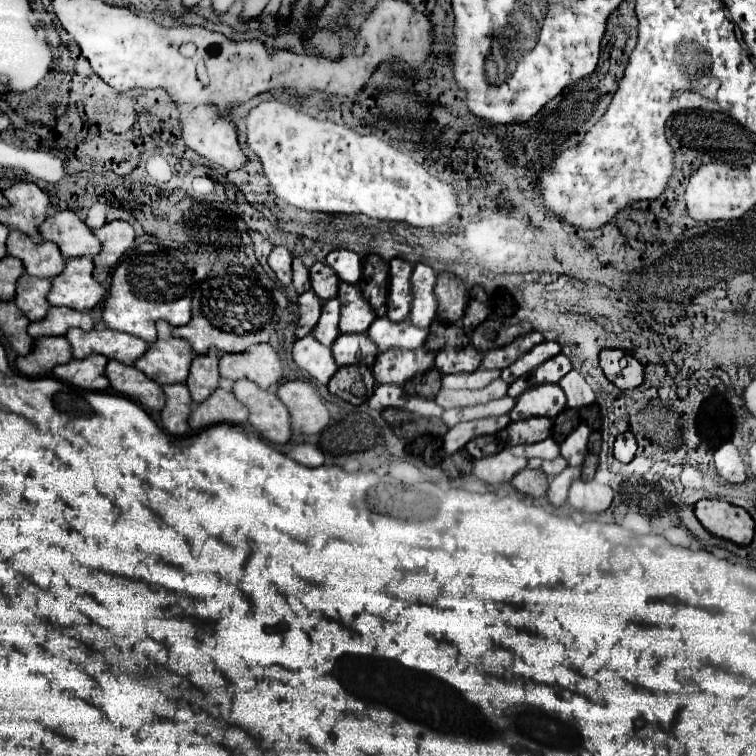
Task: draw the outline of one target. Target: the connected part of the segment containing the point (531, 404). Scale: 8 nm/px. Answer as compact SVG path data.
M539 384L525 390L515 408L509 412L511 420L525 420L531 416L555 418L565 408L565 394L559 384Z

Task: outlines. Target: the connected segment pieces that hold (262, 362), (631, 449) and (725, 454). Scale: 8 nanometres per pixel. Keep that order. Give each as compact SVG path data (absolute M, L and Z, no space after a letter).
M271 344L251 346L245 354L223 354L219 358L219 372L223 378L251 380L265 390L283 376L279 354Z
M625 432L625 434L617 436L613 454L619 462L625 462L625 464L631 462L633 456L635 456L635 450L637 450L637 442L635 442L635 436L631 432Z
M727 442L715 452L715 468L719 476L731 484L743 484L747 480L747 470L745 462L739 454L739 450Z

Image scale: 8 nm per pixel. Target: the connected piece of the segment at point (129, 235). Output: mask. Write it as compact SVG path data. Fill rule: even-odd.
M115 220L115 222L105 224L99 230L93 230L93 234L101 240L101 246L103 246L101 254L95 258L93 276L99 282L105 282L111 270L117 266L119 258L135 246L135 230L129 222Z

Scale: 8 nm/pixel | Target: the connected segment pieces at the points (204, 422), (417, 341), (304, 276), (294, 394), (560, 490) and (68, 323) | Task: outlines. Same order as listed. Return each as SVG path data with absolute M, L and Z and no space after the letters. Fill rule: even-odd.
M217 388L203 404L195 406L189 426L193 430L203 430L213 424L243 424L249 418L249 408L241 404L233 392Z
M381 316L369 326L367 334L369 338L373 338L373 342L377 342L379 350L389 350L389 346L413 350L425 344L429 330L417 328L409 320L393 322L389 320L389 316Z
M293 258L293 286L297 288L299 294L307 292L311 288L311 280L309 280L309 270L303 264L301 258Z
M285 382L279 386L277 396L289 408L291 426L297 434L321 432L331 422L331 414L311 382Z
M567 466L561 474L557 474L549 484L549 492L547 492L549 502L553 506L563 506L567 502L567 492L571 482L577 480L579 476L581 476L581 468L573 468L573 466Z
M51 308L49 318L43 318L41 322L31 322L29 334L33 338L41 336L65 336L69 328L81 328L81 330L93 330L93 318L87 312L71 310L71 308Z

